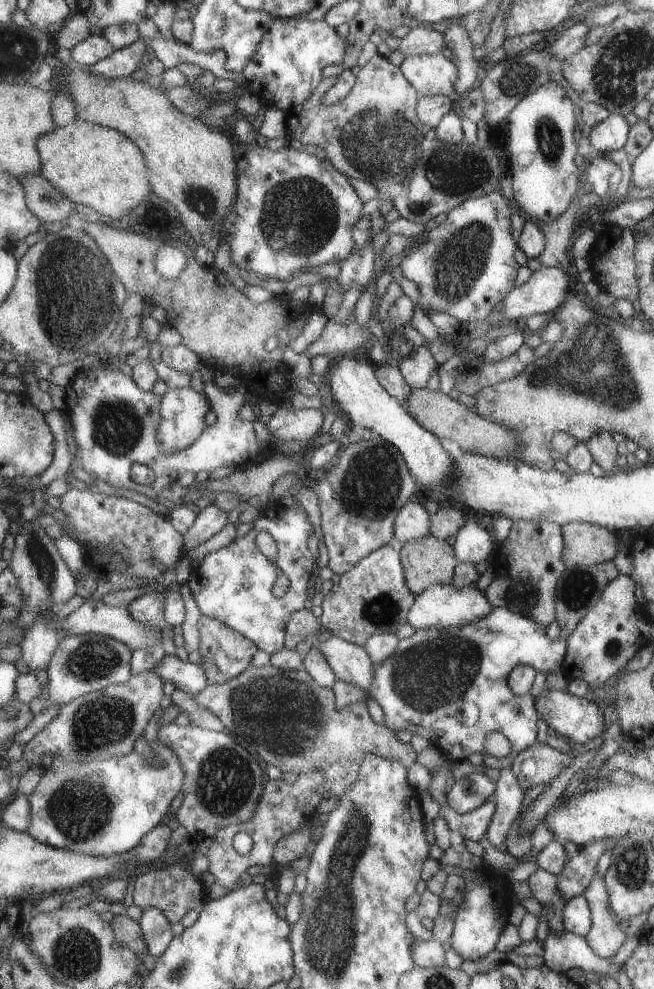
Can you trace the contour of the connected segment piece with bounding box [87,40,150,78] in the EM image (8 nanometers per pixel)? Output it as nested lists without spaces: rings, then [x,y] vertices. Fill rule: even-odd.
[[[139,40],[126,46],[125,49],[116,50],[115,54],[87,67],[87,70],[91,70],[91,74],[99,74],[105,78],[127,78],[146,61],[146,52],[149,47],[149,44]]]

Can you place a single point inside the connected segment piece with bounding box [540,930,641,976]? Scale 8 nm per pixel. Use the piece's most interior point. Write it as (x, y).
(562, 951)

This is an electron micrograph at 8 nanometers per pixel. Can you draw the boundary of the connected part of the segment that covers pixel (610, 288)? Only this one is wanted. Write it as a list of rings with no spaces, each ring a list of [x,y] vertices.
[[[617,225],[609,226],[607,234],[601,236],[593,244],[589,256],[589,269],[592,274],[592,280],[599,286],[602,292],[606,292],[614,298],[623,298],[633,302],[637,299],[638,290],[635,280],[635,261],[634,253],[634,235],[631,230],[621,228]]]

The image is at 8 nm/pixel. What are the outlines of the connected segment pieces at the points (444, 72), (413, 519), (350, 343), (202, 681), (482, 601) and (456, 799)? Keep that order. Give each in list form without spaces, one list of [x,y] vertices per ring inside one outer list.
[[[417,54],[404,59],[400,66],[405,78],[421,96],[449,95],[458,92],[459,68],[439,54]]]
[[[417,497],[399,510],[393,536],[406,543],[427,535],[431,535],[431,514],[425,510],[420,497]]]
[[[329,320],[319,338],[309,344],[303,354],[311,359],[325,354],[343,357],[359,348],[363,349],[372,337],[373,334],[369,331],[367,324],[363,326],[356,322],[339,324]]]
[[[159,656],[159,664],[154,664],[153,672],[163,678],[163,682],[172,683],[175,688],[184,690],[194,697],[209,685],[209,678],[203,667],[191,662],[183,662],[177,656]]]
[[[435,585],[417,595],[417,602],[411,607],[407,620],[416,629],[447,629],[454,626],[465,626],[479,618],[486,617],[494,609],[481,590],[476,587],[456,587],[450,585]]]
[[[481,772],[459,777],[447,793],[446,804],[459,814],[471,812],[494,791],[494,784]]]

